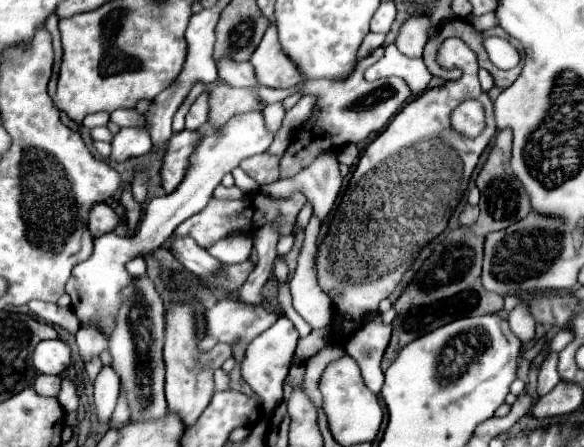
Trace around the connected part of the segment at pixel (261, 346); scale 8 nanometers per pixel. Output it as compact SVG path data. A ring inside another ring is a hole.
M279 316L277 322L269 330L265 330L261 336L257 336L247 346L247 354L241 364L241 374L243 374L243 380L261 398L265 414L273 414L275 408L279 406L279 402L283 400L283 380L289 372L289 364L293 360L297 340L299 340L299 334L297 334L295 326L291 324L291 320L285 316Z

